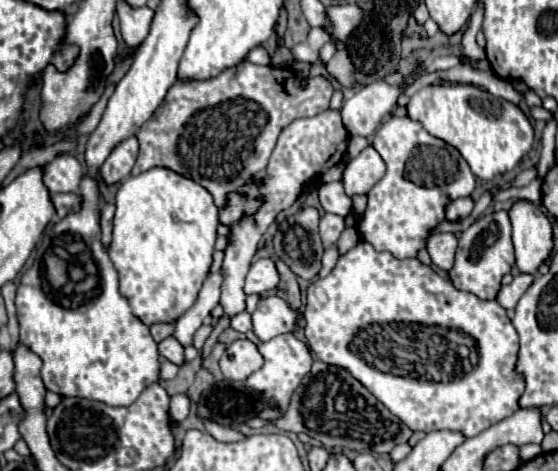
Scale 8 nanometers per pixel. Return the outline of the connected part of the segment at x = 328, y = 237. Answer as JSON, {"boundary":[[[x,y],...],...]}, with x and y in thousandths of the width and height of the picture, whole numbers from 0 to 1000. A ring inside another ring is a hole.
{"boundary":[[[584,452],[581,461],[573,461],[573,507],[581,524],[591,524],[606,512],[609,495],[616,486],[616,465],[609,456],[595,456]]]}

